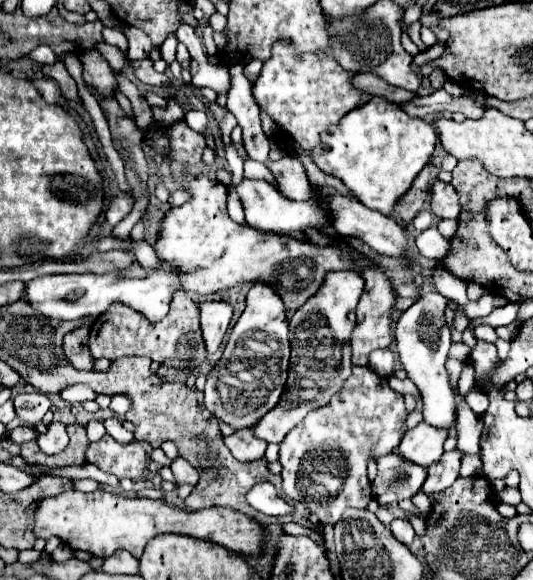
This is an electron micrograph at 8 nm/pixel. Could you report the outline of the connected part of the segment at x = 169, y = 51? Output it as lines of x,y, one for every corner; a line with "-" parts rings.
170,33
165,40
165,42
161,45
161,55
162,59
166,61
168,65
170,65
176,58
176,48
178,44
178,39
175,33

